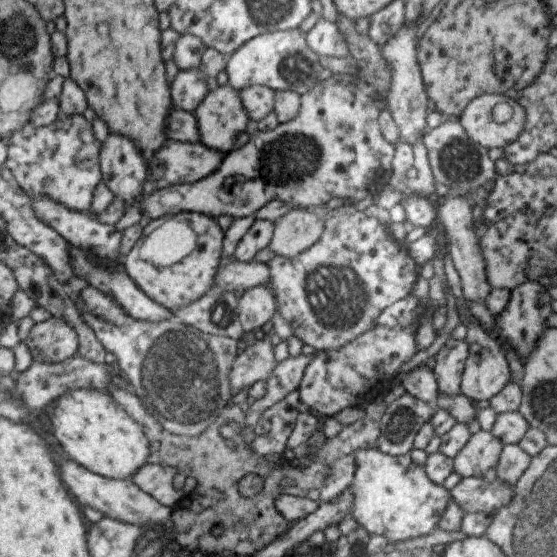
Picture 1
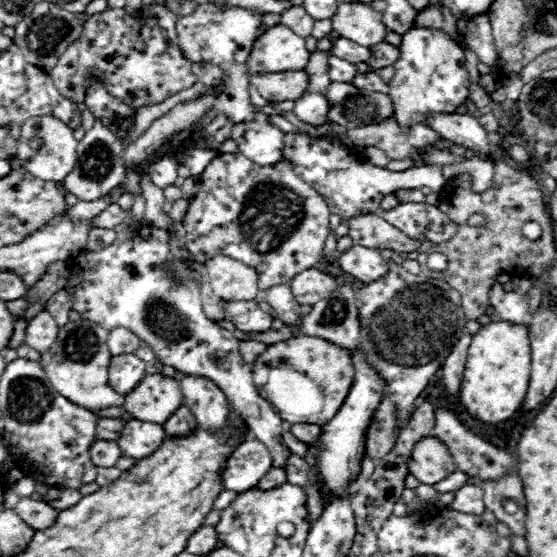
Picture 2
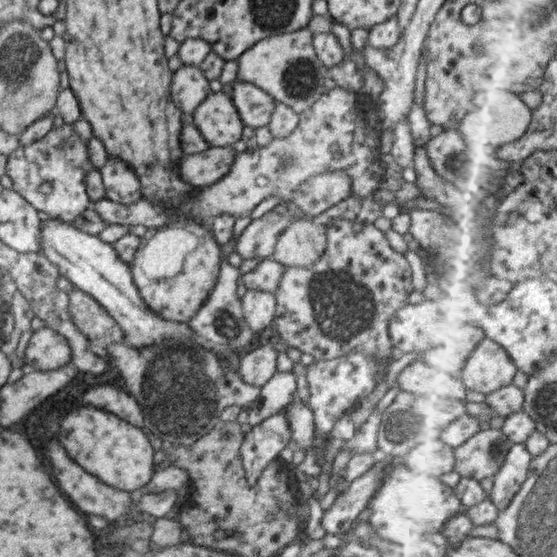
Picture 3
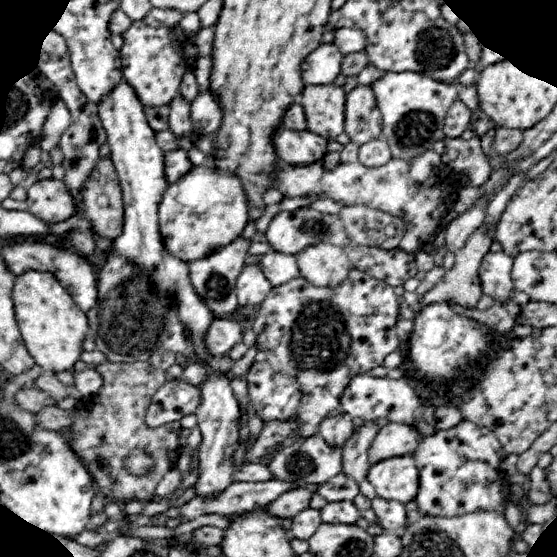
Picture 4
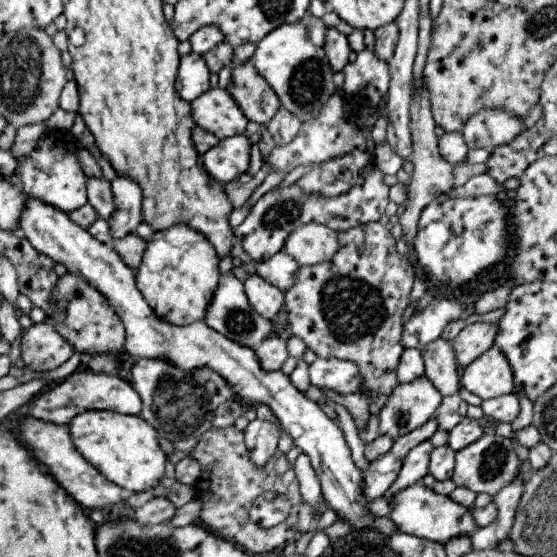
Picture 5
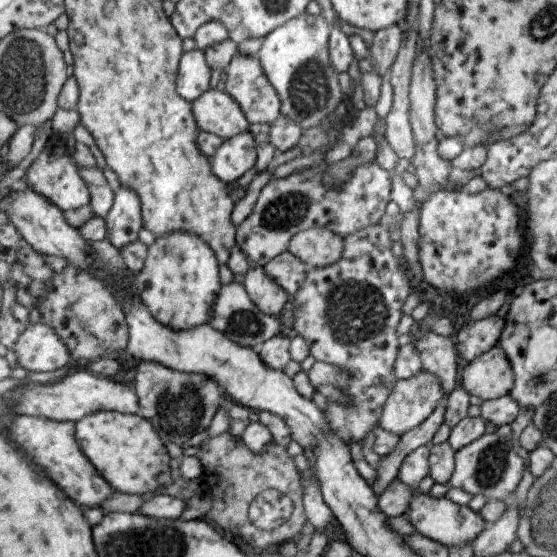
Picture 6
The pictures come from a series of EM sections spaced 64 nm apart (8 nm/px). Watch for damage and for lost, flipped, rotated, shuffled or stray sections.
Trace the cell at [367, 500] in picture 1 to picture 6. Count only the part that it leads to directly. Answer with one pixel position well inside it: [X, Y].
[450, 525]

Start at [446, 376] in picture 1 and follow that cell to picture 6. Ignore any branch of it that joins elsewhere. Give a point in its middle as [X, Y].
[476, 339]

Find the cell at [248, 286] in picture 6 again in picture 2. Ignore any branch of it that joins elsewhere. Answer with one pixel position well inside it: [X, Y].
[310, 287]

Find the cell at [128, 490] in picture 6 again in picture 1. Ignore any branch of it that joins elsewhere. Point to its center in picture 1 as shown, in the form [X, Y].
[94, 432]

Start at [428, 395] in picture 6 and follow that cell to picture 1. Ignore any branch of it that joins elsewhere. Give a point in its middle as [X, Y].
[398, 427]

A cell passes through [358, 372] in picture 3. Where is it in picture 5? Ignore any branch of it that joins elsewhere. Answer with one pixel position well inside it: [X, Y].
[342, 377]

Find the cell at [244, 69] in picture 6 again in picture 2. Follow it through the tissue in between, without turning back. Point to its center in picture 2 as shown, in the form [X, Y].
[126, 371]

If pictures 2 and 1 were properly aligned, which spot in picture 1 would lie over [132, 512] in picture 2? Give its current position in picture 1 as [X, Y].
[126, 49]

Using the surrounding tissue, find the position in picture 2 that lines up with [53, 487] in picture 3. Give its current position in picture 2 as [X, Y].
[556, 399]

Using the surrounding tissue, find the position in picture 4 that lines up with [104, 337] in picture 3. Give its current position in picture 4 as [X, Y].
[106, 223]

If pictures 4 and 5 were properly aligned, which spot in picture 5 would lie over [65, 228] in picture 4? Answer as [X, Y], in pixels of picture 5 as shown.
[75, 360]

